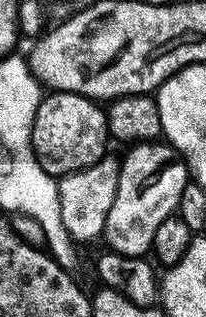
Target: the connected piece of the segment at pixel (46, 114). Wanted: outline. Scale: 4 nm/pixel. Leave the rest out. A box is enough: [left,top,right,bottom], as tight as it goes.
[31,91,108,177]

